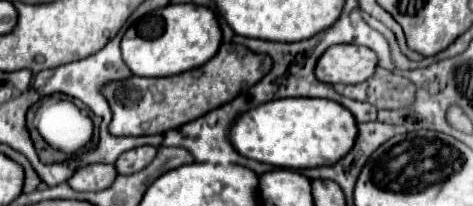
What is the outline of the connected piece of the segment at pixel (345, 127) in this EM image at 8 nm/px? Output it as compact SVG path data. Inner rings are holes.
M284 98L260 104L234 120L230 142L244 158L276 168L316 168L338 162L356 140L354 116L338 102L324 98Z

